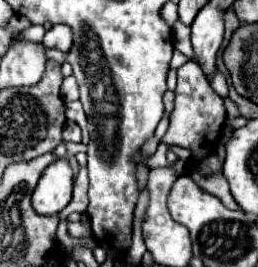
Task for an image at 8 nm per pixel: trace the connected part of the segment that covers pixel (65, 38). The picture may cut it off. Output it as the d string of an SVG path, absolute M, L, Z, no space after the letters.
M64 24L52 26L52 28L44 34L42 44L44 44L46 48L58 48L58 50L62 50L62 52L68 52L70 46L72 46L72 32L70 32L70 28L66 28Z

